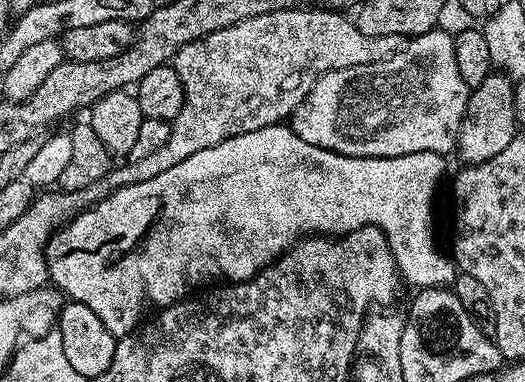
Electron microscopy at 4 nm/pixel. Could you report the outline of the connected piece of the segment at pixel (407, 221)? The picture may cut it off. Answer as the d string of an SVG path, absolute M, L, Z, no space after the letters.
M278 124L259 128L255 132L243 132L234 138L223 140L211 148L203 148L203 152L195 152L195 156L187 156L187 160L175 164L175 168L167 168L167 172L159 172L159 176L151 180L142 180L139 184L127 184L115 192L99 200L94 206L88 206L81 213L68 219L49 238L45 246L45 268L47 278L56 289L60 290L66 299L87 304L103 324L119 340L131 331L136 330L139 323L146 317L145 310L152 306L164 308L174 306L194 293L196 286L204 282L216 283L224 280L226 283L246 282L253 278L265 266L270 266L275 259L280 258L290 246L301 241L306 236L340 236L350 234L364 226L377 226L385 233L391 252L397 261L397 273L406 283L409 282L417 290L440 290L452 287L458 276L458 269L451 261L450 255L437 247L437 238L433 235L433 193L445 174L446 159L435 152L411 152L407 156L391 156L390 158L364 158L363 156L347 156L327 148L319 148L315 144L307 144L294 132L292 125Z

